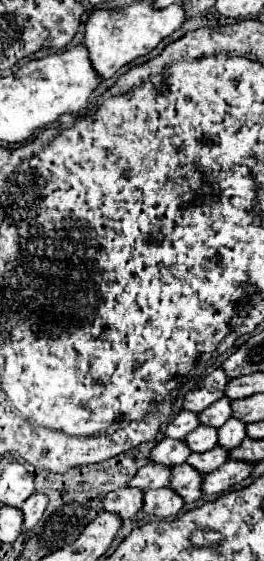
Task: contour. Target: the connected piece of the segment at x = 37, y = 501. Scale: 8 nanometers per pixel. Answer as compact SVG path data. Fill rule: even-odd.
M34 493L34 495L30 495L30 499L26 499L22 503L20 511L24 515L24 531L30 531L40 521L46 505L48 505L48 499L42 493Z

